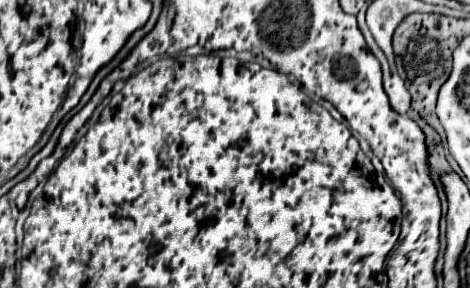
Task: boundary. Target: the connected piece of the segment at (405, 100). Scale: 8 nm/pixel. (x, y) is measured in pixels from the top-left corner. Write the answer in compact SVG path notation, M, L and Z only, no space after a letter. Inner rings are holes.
M392 76L391 81L392 82L384 82L386 92L388 92L388 98L390 98L390 104L396 104L396 106L392 106L392 108L398 110L400 114L406 114L408 108L410 108L410 94L408 94L408 90L406 90L406 86L404 86L401 77ZM394 85L400 85L400 90L394 88Z

